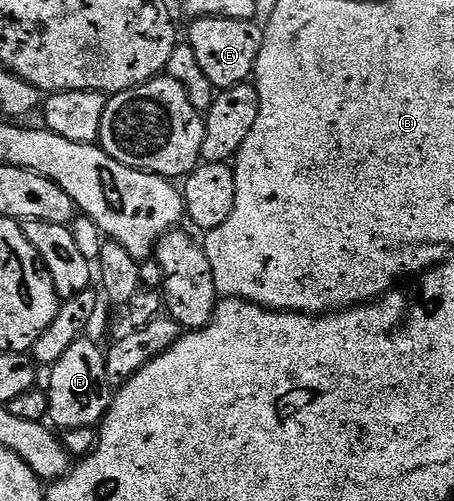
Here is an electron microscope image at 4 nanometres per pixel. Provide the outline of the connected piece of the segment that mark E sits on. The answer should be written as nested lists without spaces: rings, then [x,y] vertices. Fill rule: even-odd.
[[[205,16],[202,20],[191,21],[190,27],[192,29],[189,30],[188,36],[186,36],[186,43],[194,50],[194,55],[197,56],[202,71],[206,73],[206,78],[210,78],[213,89],[233,88],[245,83],[255,73],[256,59],[264,41],[264,30],[259,23],[250,20],[231,20],[230,18]]]

